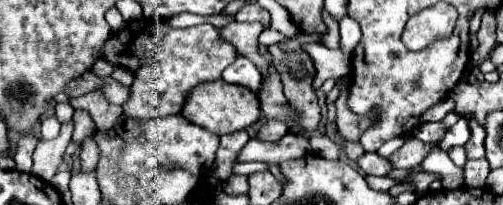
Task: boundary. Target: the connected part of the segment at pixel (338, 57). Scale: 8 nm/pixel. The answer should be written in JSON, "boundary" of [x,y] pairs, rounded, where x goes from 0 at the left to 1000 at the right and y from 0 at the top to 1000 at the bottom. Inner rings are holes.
{"boundary":[[[616,210],[604,220],[616,278],[628,317],[628,376],[624,376],[624,434],[636,434],[644,395],[652,385],[676,385],[680,366],[696,356],[696,288],[676,259],[672,239],[652,239],[640,210]]]}

